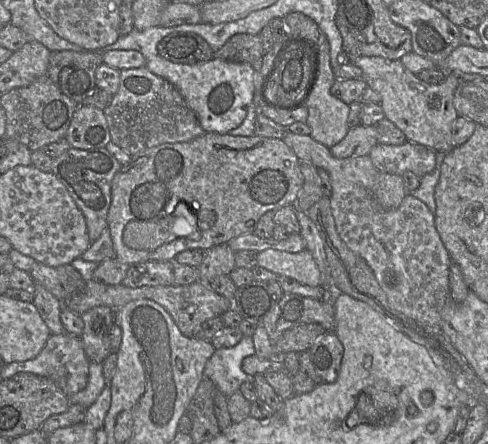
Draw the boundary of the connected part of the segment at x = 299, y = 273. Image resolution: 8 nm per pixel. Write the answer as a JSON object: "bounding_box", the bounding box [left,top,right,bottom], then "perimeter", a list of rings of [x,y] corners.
{"bounding_box":[257,249,321,286],"perimeter":[[[266,249],[257,255],[257,266],[277,276],[292,278],[304,285],[321,286],[321,274],[311,253],[304,249],[297,253]]]}

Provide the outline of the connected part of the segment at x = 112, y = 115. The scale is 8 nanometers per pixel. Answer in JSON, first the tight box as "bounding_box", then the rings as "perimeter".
{"bounding_box":[103,66,205,156],"perimeter":[[[146,66],[120,70],[119,89],[103,111],[111,141],[132,156],[161,144],[187,142],[205,133],[180,92]]]}

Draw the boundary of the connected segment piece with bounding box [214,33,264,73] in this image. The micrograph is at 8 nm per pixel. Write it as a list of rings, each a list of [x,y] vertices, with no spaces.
[[[235,34],[219,50],[214,58],[232,62],[246,62],[258,73],[263,62],[263,45],[259,35]]]

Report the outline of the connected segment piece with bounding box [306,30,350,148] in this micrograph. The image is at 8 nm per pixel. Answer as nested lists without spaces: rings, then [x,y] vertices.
[[[320,30],[320,36],[316,43],[320,54],[320,71],[314,89],[307,101],[308,118],[307,125],[310,127],[310,136],[317,142],[328,148],[339,143],[348,133],[349,105],[334,97],[330,89],[336,80],[330,59],[330,44],[326,35]]]

